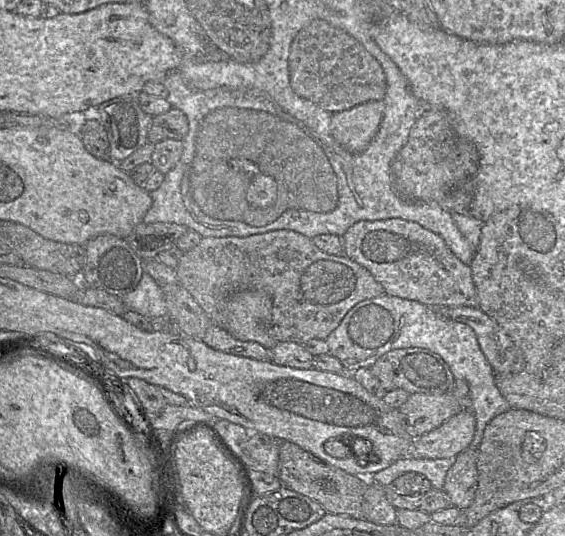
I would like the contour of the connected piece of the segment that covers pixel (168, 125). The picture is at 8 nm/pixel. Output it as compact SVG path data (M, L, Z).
M177 108L153 116L148 132L148 142L156 144L165 139L183 140L189 131L186 115Z

